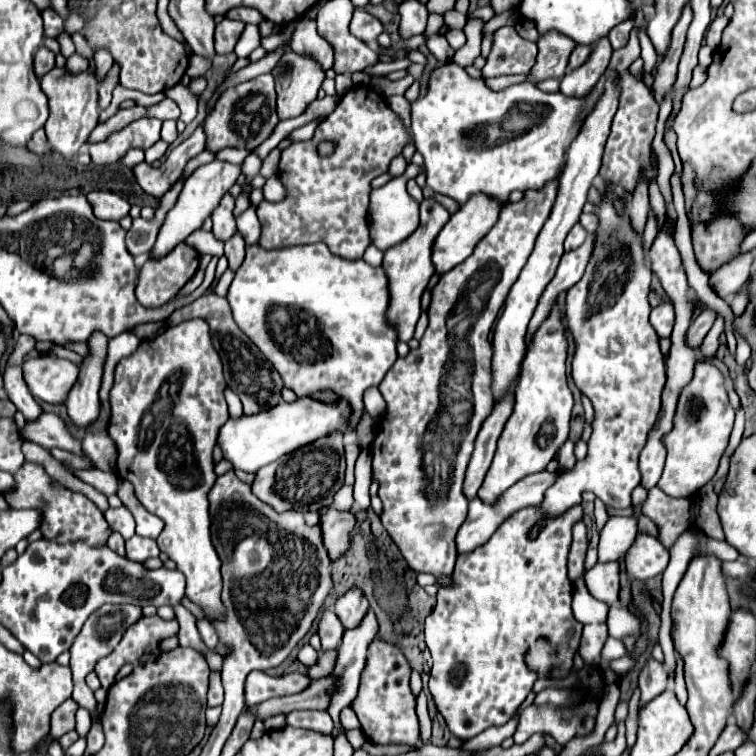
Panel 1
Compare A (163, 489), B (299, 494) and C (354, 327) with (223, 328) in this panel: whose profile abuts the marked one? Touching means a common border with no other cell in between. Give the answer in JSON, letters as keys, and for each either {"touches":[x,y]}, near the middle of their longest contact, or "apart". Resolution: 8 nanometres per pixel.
{"A":{"touches":[216,349]},"B":"apart","C":{"touches":[253,343]}}

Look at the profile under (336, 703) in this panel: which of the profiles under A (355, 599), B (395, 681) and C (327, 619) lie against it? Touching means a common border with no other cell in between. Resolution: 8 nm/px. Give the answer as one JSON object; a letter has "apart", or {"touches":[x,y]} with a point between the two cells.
{"A":{"touches":[361,622]},"B":{"touches":[361,669]},"C":{"touches":[341,640]}}

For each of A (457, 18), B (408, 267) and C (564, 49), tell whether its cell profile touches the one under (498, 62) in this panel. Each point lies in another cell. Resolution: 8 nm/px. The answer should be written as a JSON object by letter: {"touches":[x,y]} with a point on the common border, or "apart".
{"A":"apart","B":"apart","C":{"touches":[534,60]}}

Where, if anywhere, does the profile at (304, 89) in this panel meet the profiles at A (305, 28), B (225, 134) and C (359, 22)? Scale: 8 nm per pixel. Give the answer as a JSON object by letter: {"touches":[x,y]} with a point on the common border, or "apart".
{"A":{"touches":[309,58]},"B":{"touches":[276,96]},"C":"apart"}

